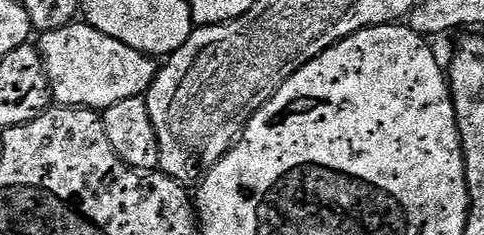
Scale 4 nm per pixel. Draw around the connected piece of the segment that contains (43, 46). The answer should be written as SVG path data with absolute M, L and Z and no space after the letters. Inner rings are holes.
M72 21L66 27L44 31L38 37L39 54L43 56L47 76L51 78L51 94L54 102L64 107L91 107L102 113L109 105L125 101L125 97L146 96L157 74L157 63L152 56L101 33L86 21Z

